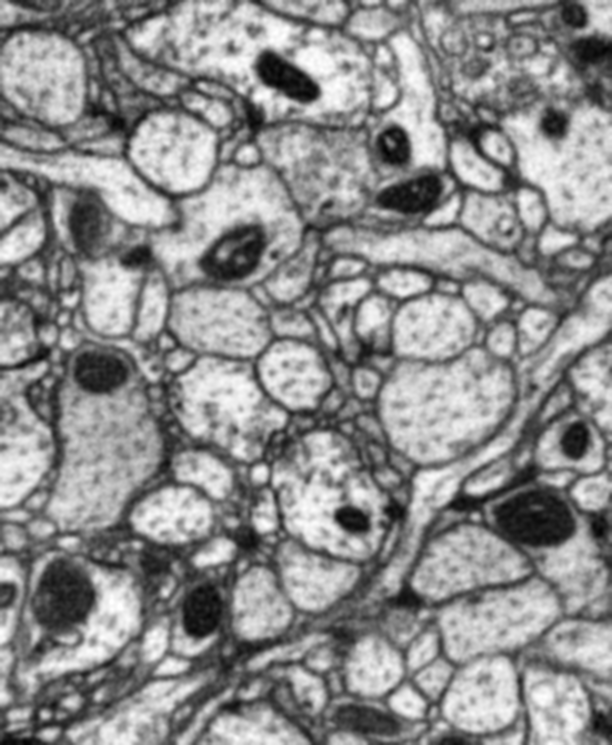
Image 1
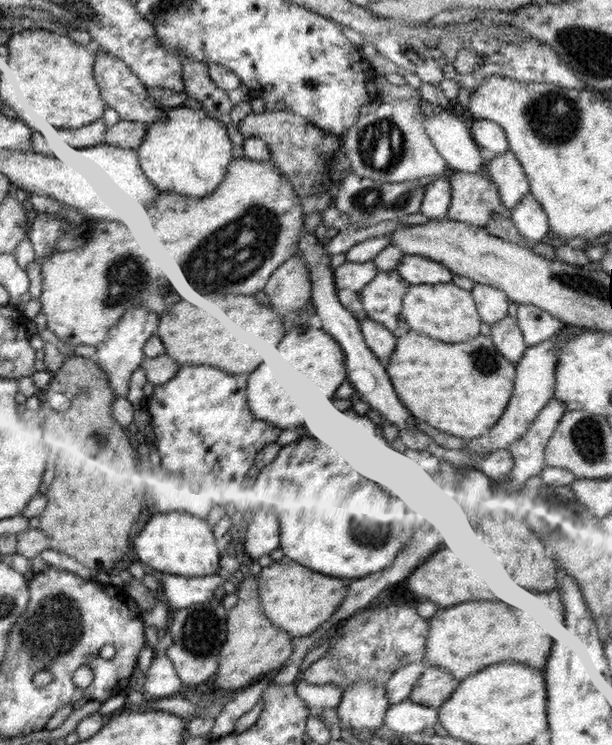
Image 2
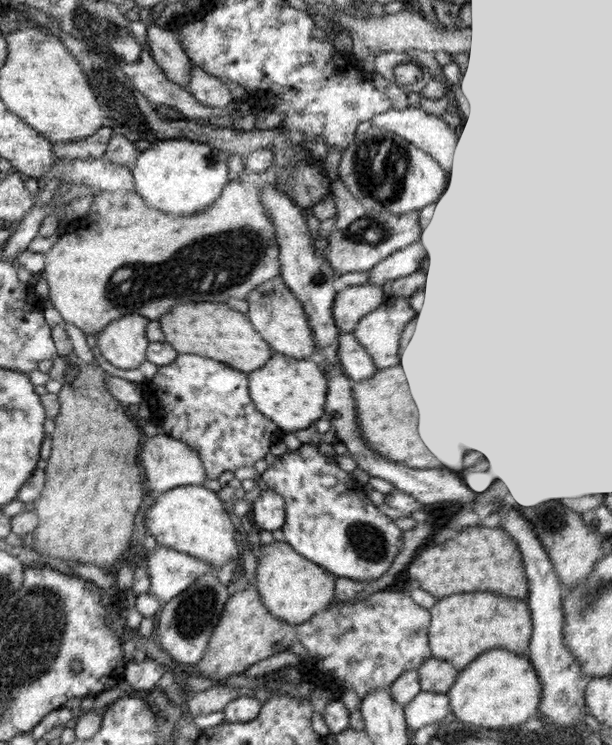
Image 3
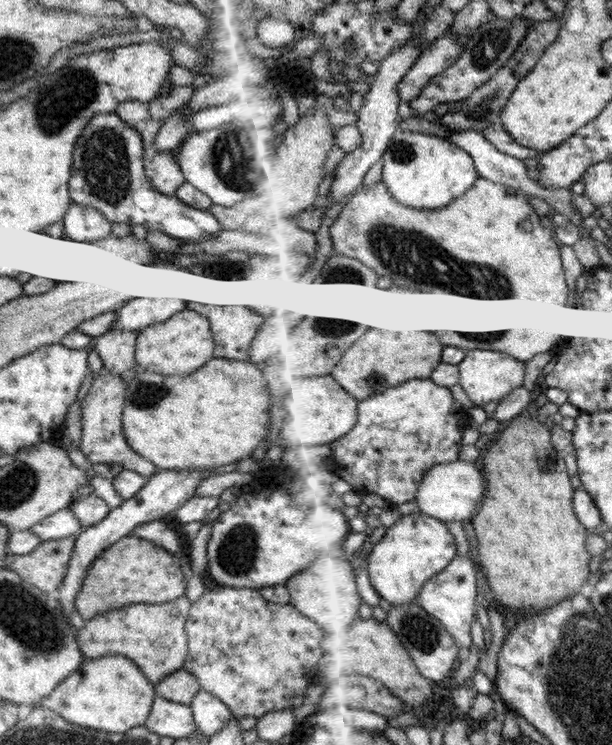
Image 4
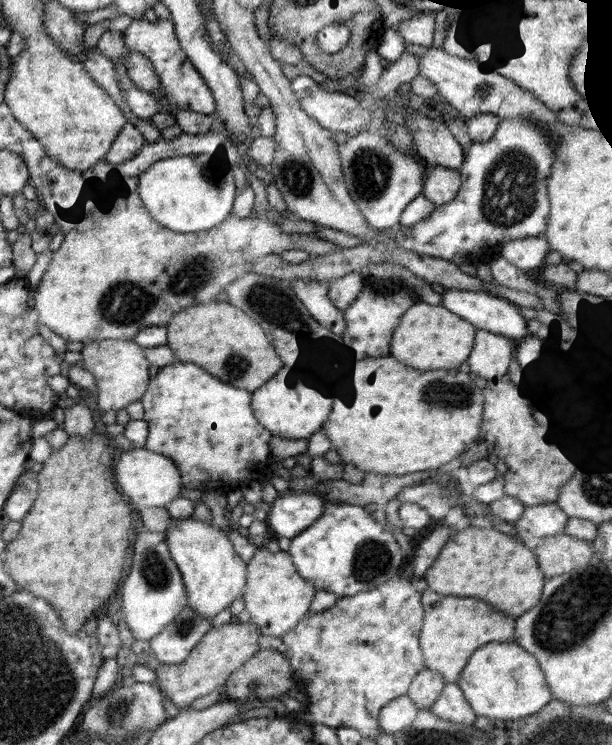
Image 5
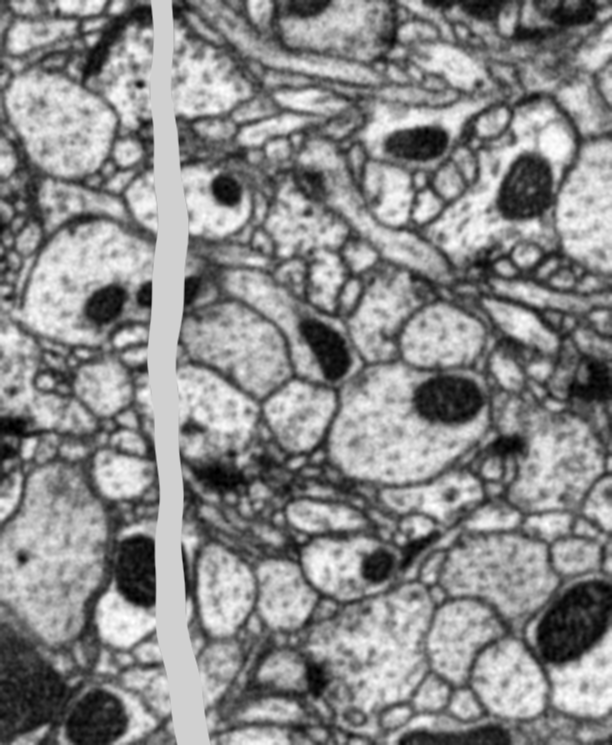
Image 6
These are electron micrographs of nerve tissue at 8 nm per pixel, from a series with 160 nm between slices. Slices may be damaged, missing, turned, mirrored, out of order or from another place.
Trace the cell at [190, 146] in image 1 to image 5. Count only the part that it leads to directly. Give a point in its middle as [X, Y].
[192, 194]

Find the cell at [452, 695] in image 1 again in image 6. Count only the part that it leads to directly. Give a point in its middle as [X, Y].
[509, 682]

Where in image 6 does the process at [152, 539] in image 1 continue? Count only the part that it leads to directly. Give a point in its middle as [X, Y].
[225, 584]

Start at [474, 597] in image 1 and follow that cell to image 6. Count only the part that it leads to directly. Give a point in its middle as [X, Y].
[461, 627]

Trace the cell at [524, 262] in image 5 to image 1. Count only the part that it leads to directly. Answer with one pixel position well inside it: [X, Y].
[530, 203]

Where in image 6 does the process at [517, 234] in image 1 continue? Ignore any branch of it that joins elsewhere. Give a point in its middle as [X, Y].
[448, 182]

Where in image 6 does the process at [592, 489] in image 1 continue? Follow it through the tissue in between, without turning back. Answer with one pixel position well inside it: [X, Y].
[550, 526]

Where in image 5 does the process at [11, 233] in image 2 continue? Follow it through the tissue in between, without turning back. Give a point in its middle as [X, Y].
[9, 174]

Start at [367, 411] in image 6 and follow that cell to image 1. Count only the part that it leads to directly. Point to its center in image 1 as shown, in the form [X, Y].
[437, 414]

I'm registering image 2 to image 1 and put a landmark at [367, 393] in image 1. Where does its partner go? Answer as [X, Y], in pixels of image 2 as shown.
[391, 364]

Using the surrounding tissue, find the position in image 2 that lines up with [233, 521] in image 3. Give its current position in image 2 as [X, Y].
[229, 551]

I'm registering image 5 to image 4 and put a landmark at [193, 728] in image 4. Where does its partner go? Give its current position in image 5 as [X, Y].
[416, 724]

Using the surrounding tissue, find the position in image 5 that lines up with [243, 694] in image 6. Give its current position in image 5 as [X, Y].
[228, 695]

